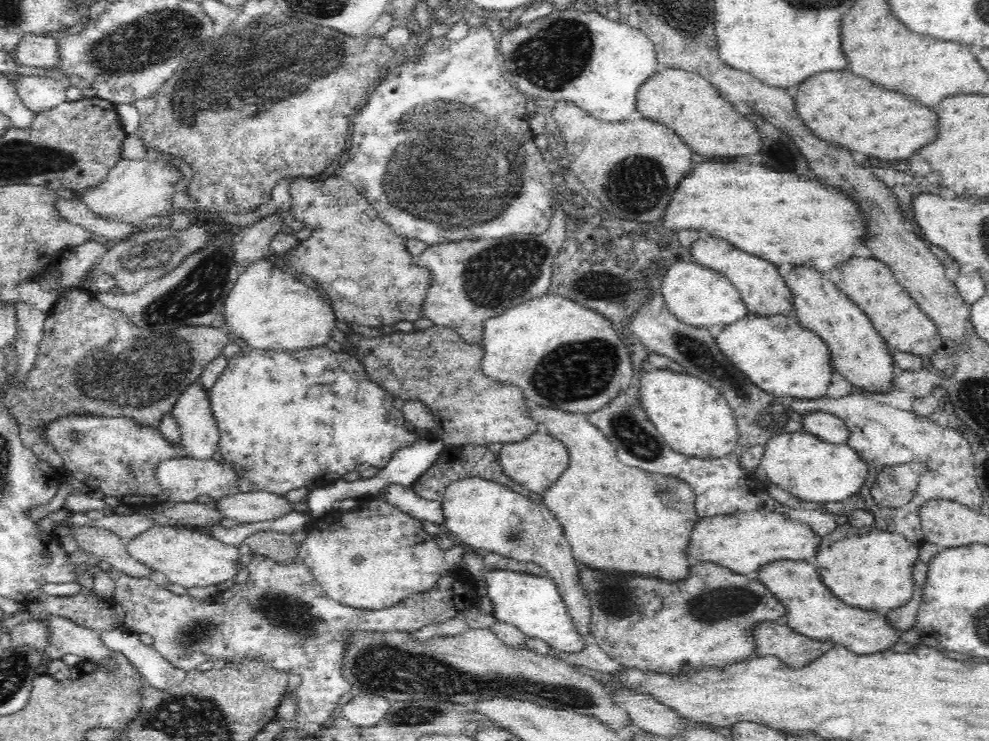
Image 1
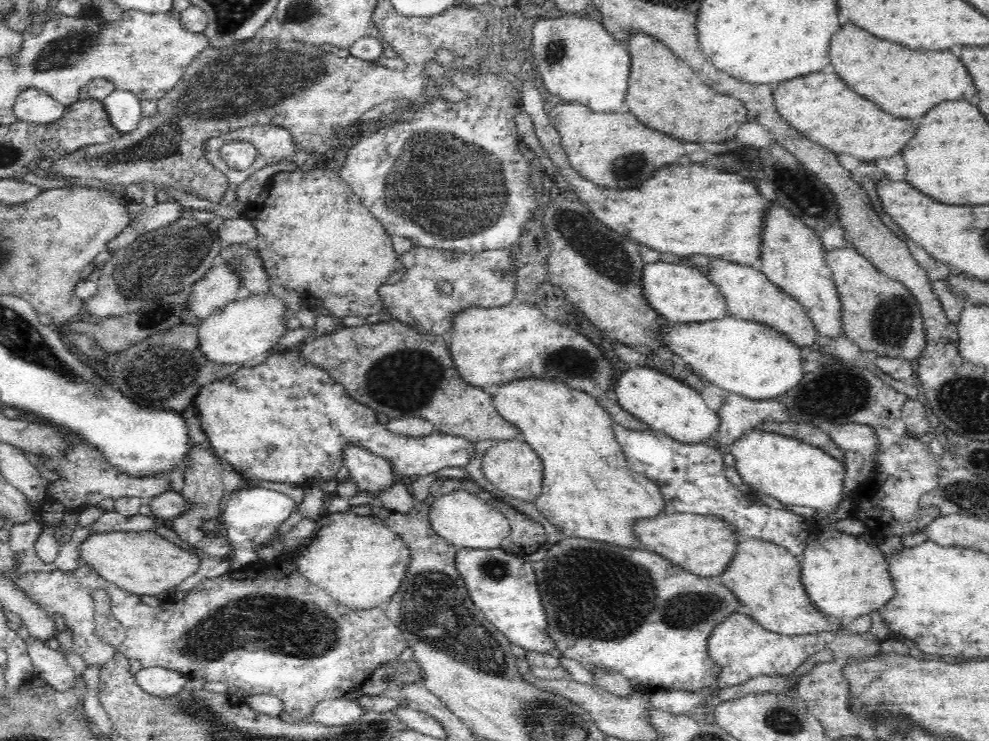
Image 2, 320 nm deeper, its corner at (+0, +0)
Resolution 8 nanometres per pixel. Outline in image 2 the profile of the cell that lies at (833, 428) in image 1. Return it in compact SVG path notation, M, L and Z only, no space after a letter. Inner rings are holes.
M858 423L828 424L828 426L823 424L823 427L827 430L832 442L837 444L843 452L846 465L846 476L843 484L848 489L861 487L873 470L873 460L877 453L877 439L874 431L870 426Z

